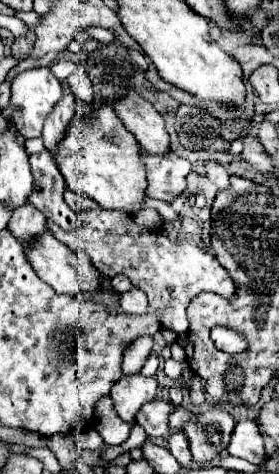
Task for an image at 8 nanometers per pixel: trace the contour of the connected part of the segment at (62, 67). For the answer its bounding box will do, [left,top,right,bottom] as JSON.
[51,60,77,82]

